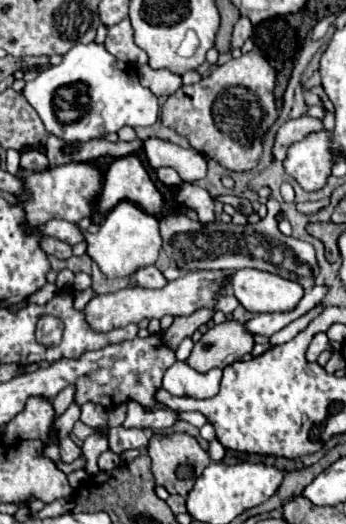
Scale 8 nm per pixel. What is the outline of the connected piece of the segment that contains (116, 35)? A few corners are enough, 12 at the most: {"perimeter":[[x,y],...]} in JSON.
{"perimeter":[[130,19],[108,27],[106,49],[134,67],[148,55],[132,39]]}

